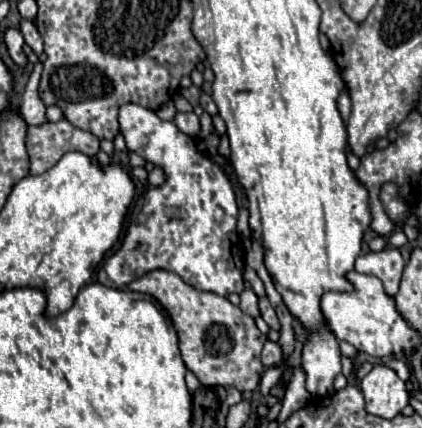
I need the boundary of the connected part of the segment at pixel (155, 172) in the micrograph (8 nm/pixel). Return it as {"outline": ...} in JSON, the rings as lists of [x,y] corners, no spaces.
{"outline":[[[147,164],[147,172],[149,172],[149,184],[151,186],[161,186],[161,184],[165,184],[165,172],[163,172],[163,168],[159,168],[159,166],[149,166]]]}

